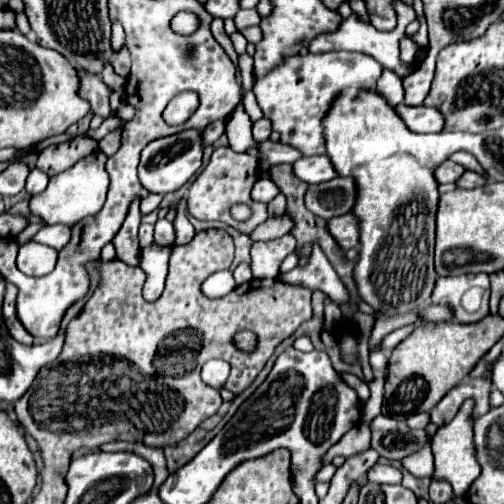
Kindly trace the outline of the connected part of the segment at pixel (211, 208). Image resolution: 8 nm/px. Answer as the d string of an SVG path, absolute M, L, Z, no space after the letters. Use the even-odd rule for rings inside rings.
M221 146L215 148L211 162L207 164L207 168L197 176L197 180L193 182L193 186L189 188L189 196L187 196L187 210L191 212L191 216L195 216L197 220L217 220L217 222L225 222L227 226L233 228L255 228L257 224L265 222L267 216L267 204L265 202L255 202L251 198L251 188L259 178L259 160L251 154L239 154L235 150L231 150L229 146ZM235 202L245 202L253 208L253 218L249 222L237 222L231 218L229 208Z

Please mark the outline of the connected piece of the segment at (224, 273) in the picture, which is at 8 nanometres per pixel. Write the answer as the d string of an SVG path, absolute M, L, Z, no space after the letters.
M221 270L221 272L211 274L211 276L203 282L201 290L203 290L203 294L209 296L209 298L221 298L221 296L227 296L235 286L237 286L237 284L235 284L235 278L233 278L231 270Z

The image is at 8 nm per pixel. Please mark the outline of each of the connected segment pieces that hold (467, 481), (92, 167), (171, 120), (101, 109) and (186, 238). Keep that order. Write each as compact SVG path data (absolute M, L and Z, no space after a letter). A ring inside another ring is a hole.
M467 400L459 414L445 426L441 426L431 442L431 450L433 450L433 460L435 460L435 470L433 470L433 480L445 480L451 484L453 494L455 496L463 496L469 486L473 484L473 480L479 476L481 466L475 460L475 446L473 446L473 420L471 420L471 412L473 412L473 402Z
M95 150L85 158L81 158L69 170L51 176L49 186L41 194L35 194L31 198L31 212L41 220L45 220L47 224L65 224L65 226L73 226L81 218L97 214L103 208L109 190L109 174L105 170L105 162L107 162L105 152Z
M181 92L179 96L175 96L169 102L163 118L165 118L167 124L181 124L181 122L185 122L197 110L197 106L199 106L197 94L193 94L193 92Z
M77 70L79 74L79 96L91 104L91 110L103 118L109 118L111 106L109 106L109 95L111 91L107 84L87 70Z
M185 200L179 202L177 206L177 218L174 221L175 243L179 245L187 244L193 240L195 236L195 228L189 220L187 220L187 210L185 210Z

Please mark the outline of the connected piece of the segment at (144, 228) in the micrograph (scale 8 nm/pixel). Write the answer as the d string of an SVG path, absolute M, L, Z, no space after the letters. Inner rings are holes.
M141 223L139 226L138 238L141 249L154 243L154 225Z

